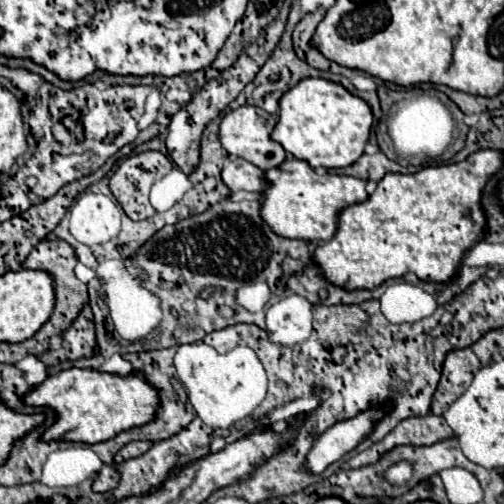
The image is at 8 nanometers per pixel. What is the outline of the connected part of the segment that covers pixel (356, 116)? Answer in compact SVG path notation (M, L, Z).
M305 78L283 94L279 122L271 138L295 158L309 162L311 168L345 168L363 154L371 124L373 114L365 100L349 94L341 84L323 78Z

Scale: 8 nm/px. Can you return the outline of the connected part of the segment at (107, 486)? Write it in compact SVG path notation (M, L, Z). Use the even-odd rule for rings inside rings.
M105 464L103 470L97 474L97 478L93 482L93 490L95 492L111 492L111 490L117 488L117 484L119 484L119 472L117 472L117 468Z

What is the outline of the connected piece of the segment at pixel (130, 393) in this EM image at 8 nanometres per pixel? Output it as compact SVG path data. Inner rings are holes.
M69 368L53 374L23 400L29 406L47 406L59 414L57 422L45 430L45 440L69 440L85 444L105 442L119 432L151 422L157 416L161 404L157 388L151 386L143 376L121 376L91 368Z

